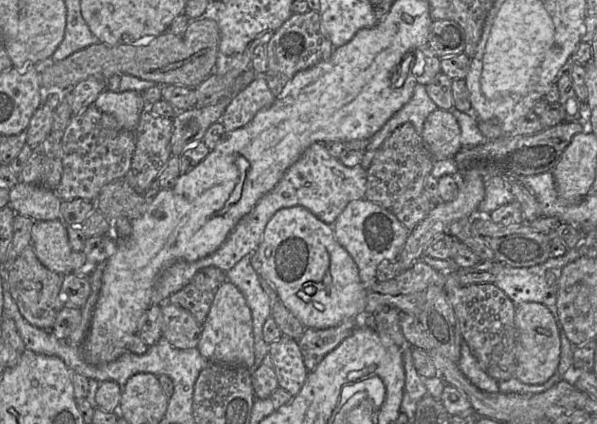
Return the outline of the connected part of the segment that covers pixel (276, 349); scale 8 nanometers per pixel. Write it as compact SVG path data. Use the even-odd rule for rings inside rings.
M282 335L278 340L269 344L268 353L274 364L278 387L286 390L293 397L296 396L309 374L298 340Z

